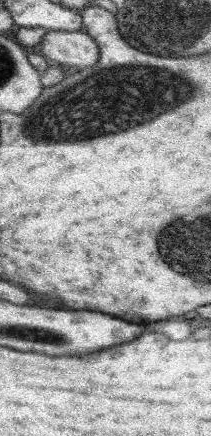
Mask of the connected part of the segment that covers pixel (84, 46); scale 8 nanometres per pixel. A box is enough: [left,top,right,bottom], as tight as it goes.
[39,31,99,70]

